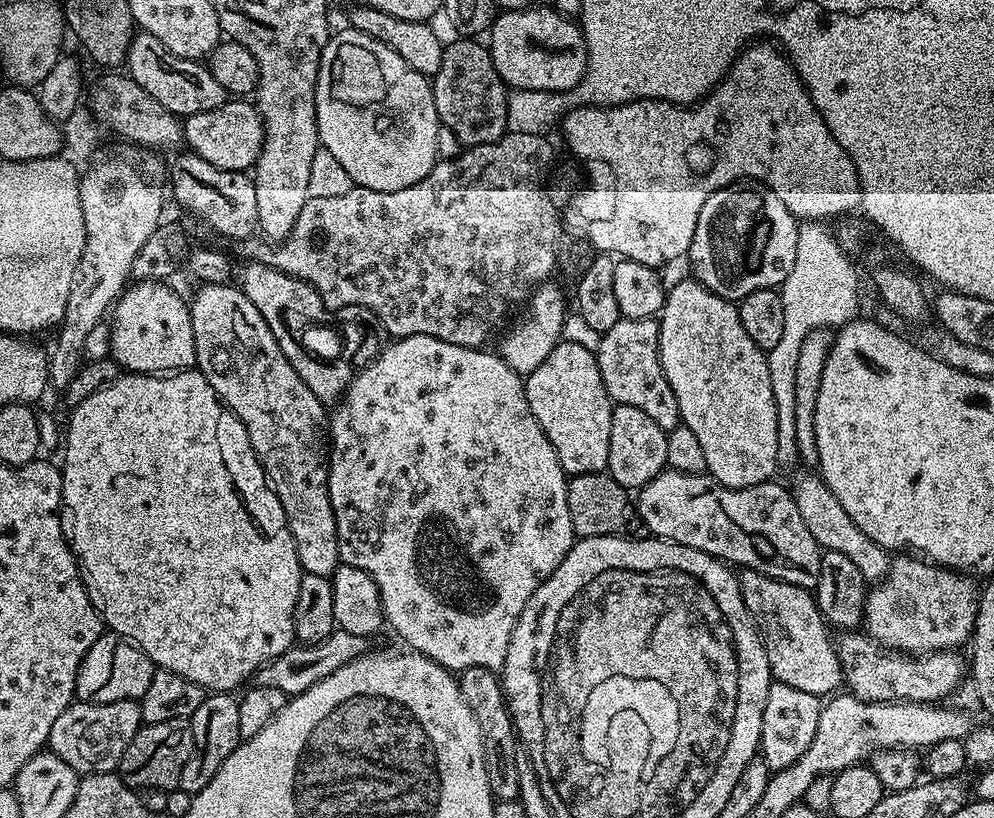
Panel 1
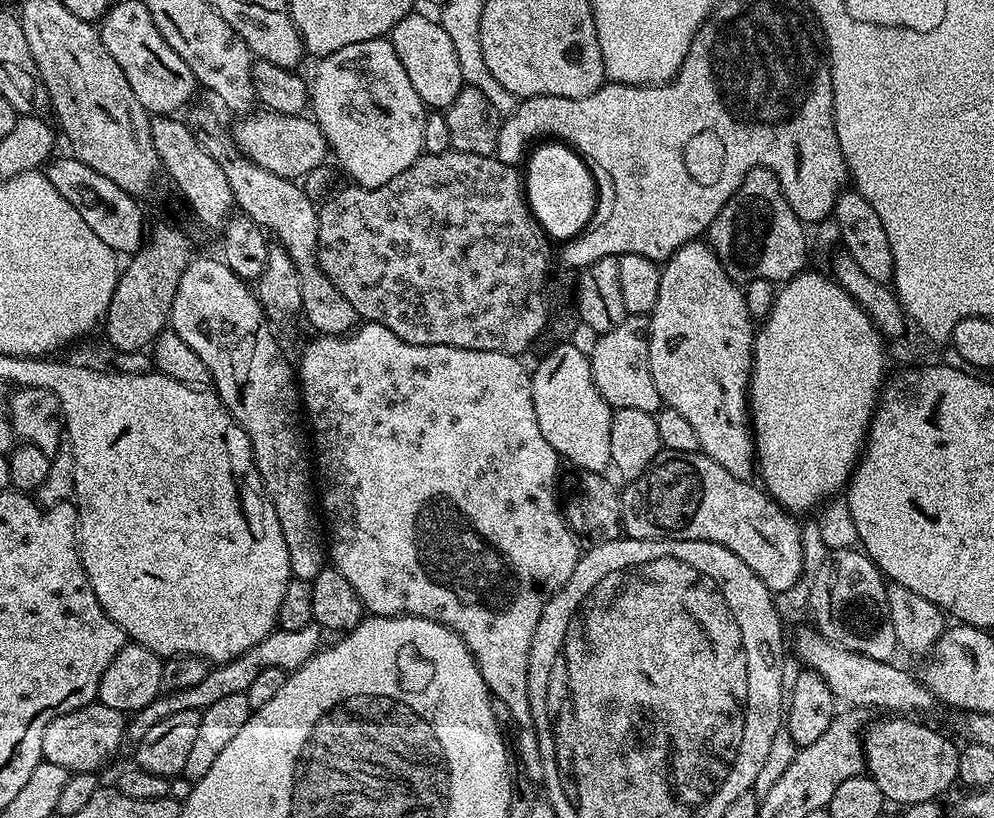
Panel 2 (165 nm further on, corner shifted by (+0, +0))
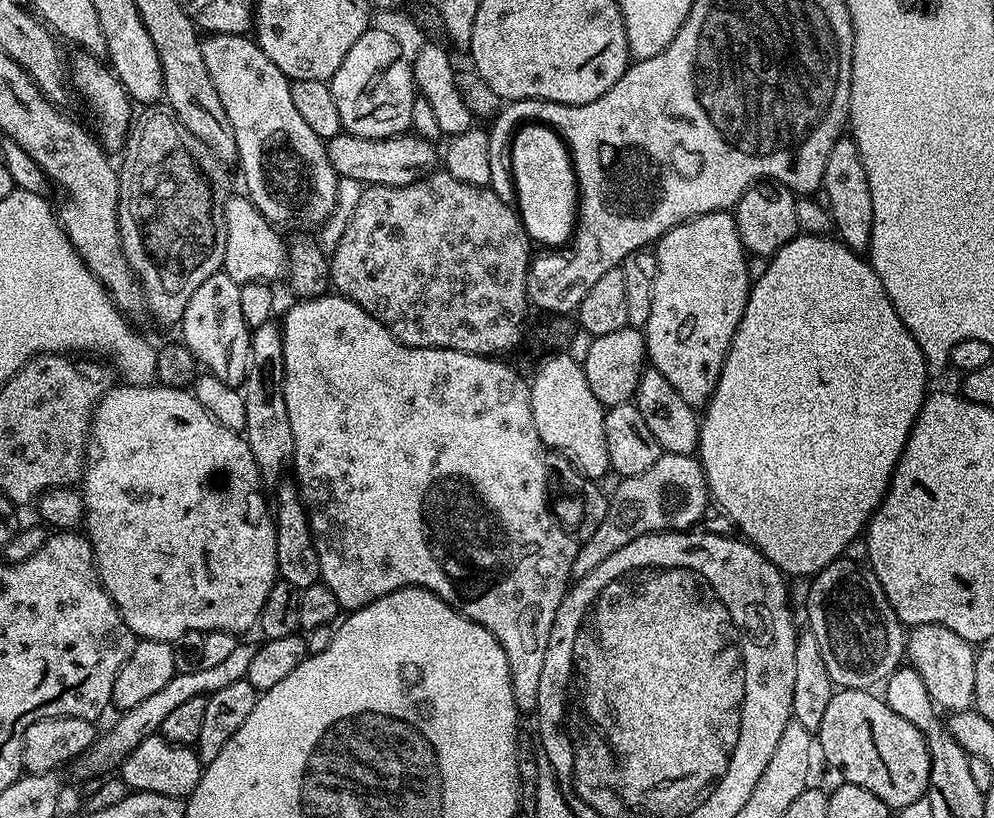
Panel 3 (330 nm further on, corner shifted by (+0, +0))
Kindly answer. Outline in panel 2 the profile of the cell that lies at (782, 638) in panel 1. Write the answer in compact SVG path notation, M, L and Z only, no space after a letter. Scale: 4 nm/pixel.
M811 627L808 628L801 630L794 655L801 665L819 673L839 701L850 702L860 708L885 708L888 714L920 714L916 712L928 712L935 706L935 696L919 677L914 678L894 662L866 658L865 655L838 647Z

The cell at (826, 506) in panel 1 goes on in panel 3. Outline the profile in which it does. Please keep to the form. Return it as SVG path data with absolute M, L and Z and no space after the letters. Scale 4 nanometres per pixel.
M919 624L907 633L906 656L911 667L918 670L937 709L946 708L945 711L951 714L966 712L973 707L976 652L969 641L958 638L954 630L941 624Z

